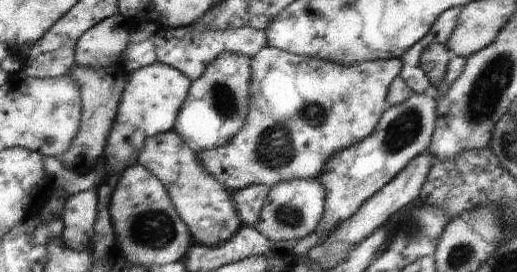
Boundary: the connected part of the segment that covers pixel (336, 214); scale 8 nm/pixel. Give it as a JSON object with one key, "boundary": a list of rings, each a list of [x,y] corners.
{"boundary":[[[429,91],[422,94],[412,93],[408,100],[389,106],[375,132],[364,141],[357,142],[349,149],[335,154],[327,168],[316,179],[323,184],[327,192],[324,218],[317,230],[303,238],[294,248],[294,256],[303,256],[315,246],[324,244],[328,235],[337,229],[341,222],[348,221],[373,194],[380,192],[390,181],[402,173],[417,157],[428,151],[436,133],[435,100]]]}

